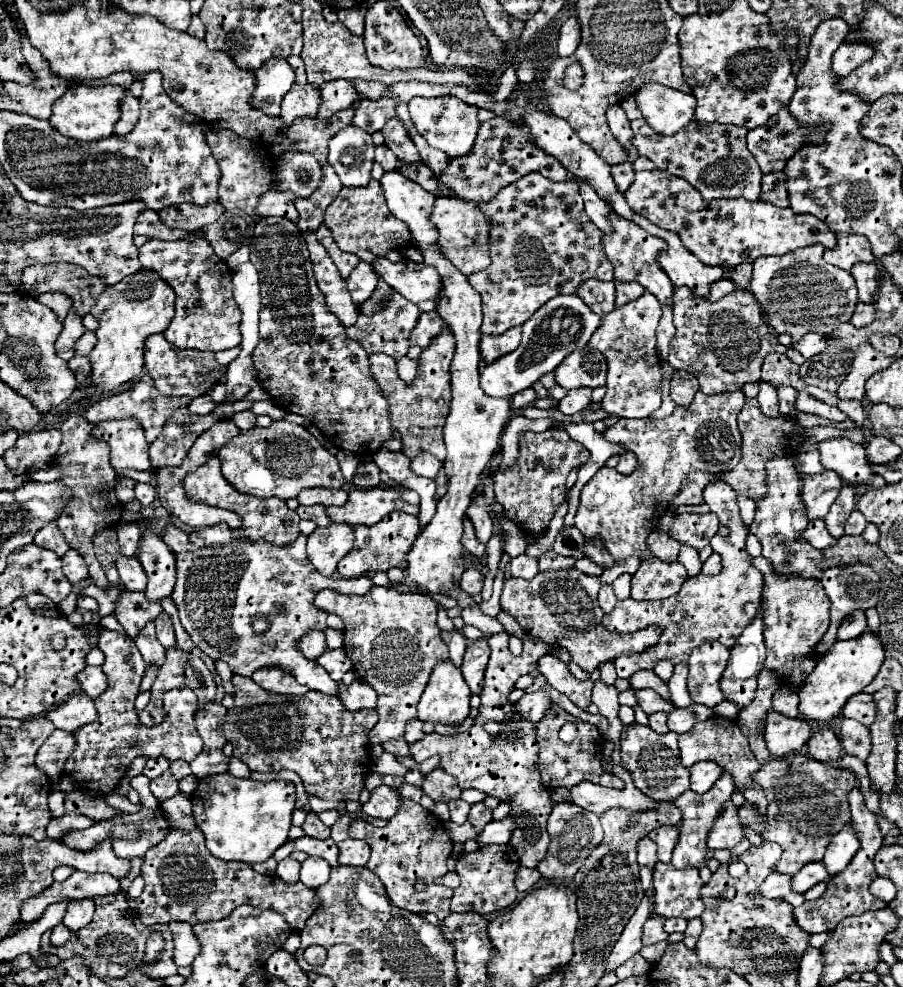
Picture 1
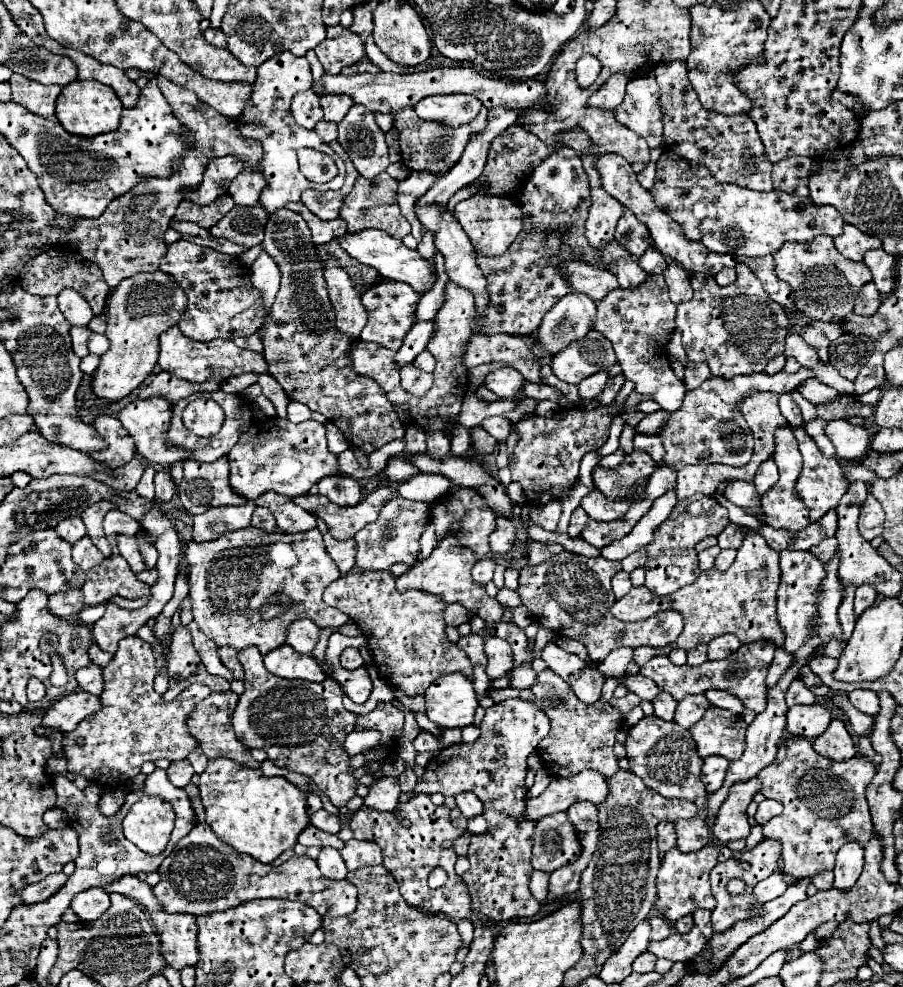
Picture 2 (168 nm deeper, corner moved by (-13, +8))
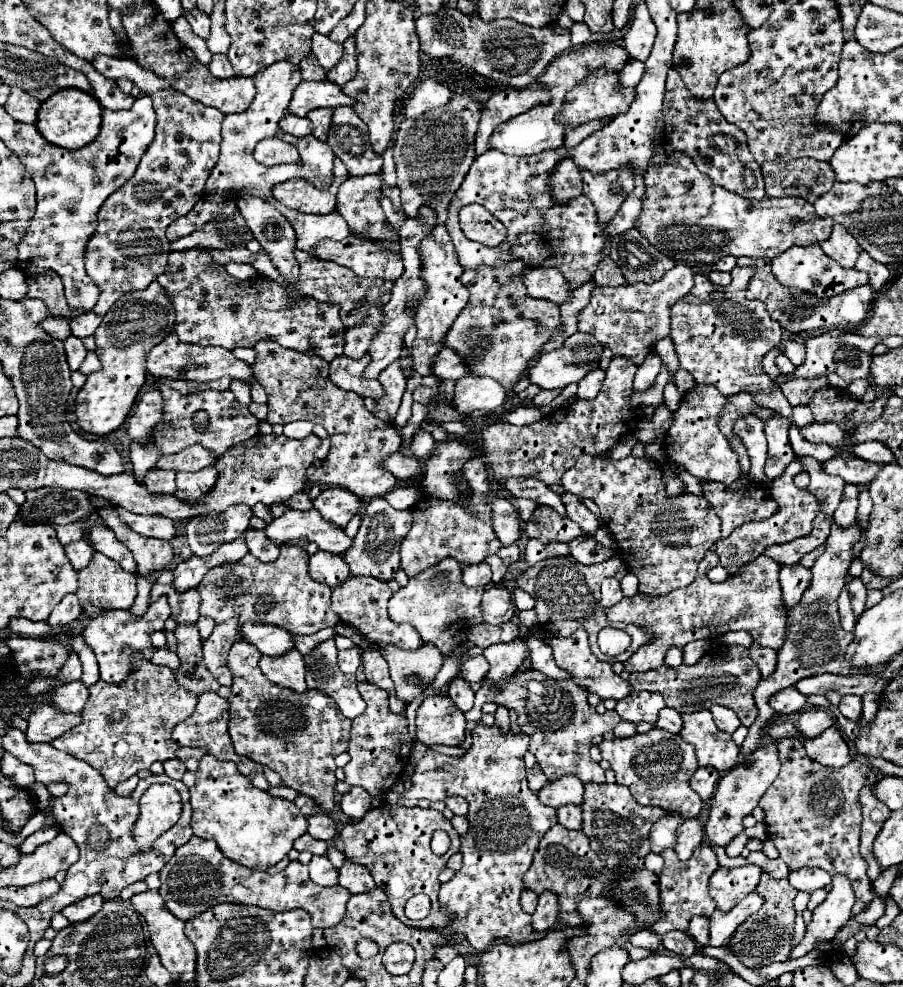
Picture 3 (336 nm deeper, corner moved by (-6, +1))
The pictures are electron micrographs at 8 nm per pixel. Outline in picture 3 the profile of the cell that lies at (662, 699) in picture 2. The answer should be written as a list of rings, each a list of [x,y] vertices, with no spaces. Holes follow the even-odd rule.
[[[631,690],[631,694],[625,700],[617,702],[617,714],[627,720],[627,722],[651,722],[655,724],[657,720],[657,712],[665,706],[663,696],[655,694],[655,692],[635,692]]]

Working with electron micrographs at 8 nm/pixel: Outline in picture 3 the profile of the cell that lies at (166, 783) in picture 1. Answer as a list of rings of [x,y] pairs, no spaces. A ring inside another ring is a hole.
[[[177,758],[163,762],[163,768],[165,768],[165,774],[169,778],[175,778],[175,780],[181,780],[183,774],[185,774],[185,764],[181,760],[177,760]]]

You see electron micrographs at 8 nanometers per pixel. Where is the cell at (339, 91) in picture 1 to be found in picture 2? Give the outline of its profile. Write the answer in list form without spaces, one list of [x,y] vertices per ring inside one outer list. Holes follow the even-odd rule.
[[[326,93],[322,95],[320,101],[322,109],[324,109],[324,119],[326,121],[334,121],[340,123],[344,119],[344,115],[348,113],[348,109],[354,105],[350,95],[338,95],[338,93]]]

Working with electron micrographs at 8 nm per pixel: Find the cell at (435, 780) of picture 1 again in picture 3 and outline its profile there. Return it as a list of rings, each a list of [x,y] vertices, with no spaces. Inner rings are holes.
[[[479,724],[473,732],[473,744],[467,750],[465,756],[461,758],[447,758],[435,750],[427,750],[427,754],[413,764],[413,786],[399,794],[385,794],[385,800],[389,804],[399,804],[399,806],[417,806],[417,800],[427,798],[427,800],[443,800],[449,796],[463,796],[469,804],[469,830],[461,836],[461,856],[463,856],[463,866],[461,870],[441,886],[439,890],[439,902],[441,908],[453,916],[451,918],[451,934],[461,934],[469,940],[469,944],[477,950],[483,952],[491,942],[507,938],[507,942],[523,944],[533,928],[531,928],[531,916],[525,914],[519,908],[519,894],[523,890],[523,874],[529,870],[533,852],[543,838],[543,834],[557,822],[557,810],[549,808],[539,802],[537,794],[533,794],[527,786],[525,778],[525,762],[523,754],[527,752],[527,734],[501,734],[497,726],[487,728]]]

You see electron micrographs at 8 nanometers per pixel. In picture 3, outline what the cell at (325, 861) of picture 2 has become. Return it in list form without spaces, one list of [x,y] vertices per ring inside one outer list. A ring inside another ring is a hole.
[[[313,856],[313,860],[309,862],[309,876],[317,886],[337,884],[337,870],[333,868],[327,856]]]

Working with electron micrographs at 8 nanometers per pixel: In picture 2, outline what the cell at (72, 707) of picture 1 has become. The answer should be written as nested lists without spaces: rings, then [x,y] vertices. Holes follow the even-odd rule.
[[[76,691],[70,693],[58,701],[46,711],[42,725],[44,727],[56,727],[58,731],[72,731],[78,727],[80,721],[84,721],[88,715],[94,715],[102,709],[100,697],[86,693],[86,691]]]

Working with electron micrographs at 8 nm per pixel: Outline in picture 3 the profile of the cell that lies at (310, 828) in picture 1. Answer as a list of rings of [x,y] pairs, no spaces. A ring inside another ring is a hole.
[[[323,810],[315,812],[313,816],[309,816],[307,822],[309,822],[309,834],[311,834],[313,838],[317,838],[317,840],[329,842],[329,840],[333,840],[335,834],[337,834],[333,818],[331,818],[329,814],[325,814]]]

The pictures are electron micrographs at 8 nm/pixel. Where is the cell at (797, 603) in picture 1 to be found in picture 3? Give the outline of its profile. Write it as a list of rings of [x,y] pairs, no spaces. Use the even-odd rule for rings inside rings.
[[[801,564],[781,568],[781,588],[783,588],[783,600],[785,600],[787,610],[791,610],[801,600],[809,582],[811,582],[809,568],[805,568]]]

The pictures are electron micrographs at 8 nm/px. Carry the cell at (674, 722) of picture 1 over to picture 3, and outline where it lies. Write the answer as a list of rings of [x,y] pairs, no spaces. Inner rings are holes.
[[[663,708],[663,710],[659,712],[659,718],[657,718],[655,726],[657,726],[657,728],[663,728],[663,730],[667,730],[667,732],[677,734],[677,732],[681,730],[681,726],[683,726],[683,720],[681,720],[681,714],[679,714],[679,712],[675,712],[675,710],[671,710],[671,708]]]

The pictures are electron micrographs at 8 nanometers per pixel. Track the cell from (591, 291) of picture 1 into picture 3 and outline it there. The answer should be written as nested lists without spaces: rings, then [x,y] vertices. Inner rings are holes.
[[[527,268],[523,270],[523,284],[529,296],[551,300],[555,304],[565,304],[571,298],[571,292],[563,280],[563,274],[553,268]]]

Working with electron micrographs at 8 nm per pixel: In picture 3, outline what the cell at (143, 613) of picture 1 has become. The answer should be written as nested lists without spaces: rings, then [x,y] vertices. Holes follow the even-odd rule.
[[[95,552],[91,562],[77,572],[79,576],[79,602],[83,608],[83,614],[87,618],[95,618],[97,614],[101,614],[103,610],[115,610],[115,608],[123,608],[129,610],[135,602],[137,596],[137,576],[133,572],[125,572],[119,564],[115,564],[111,558]]]

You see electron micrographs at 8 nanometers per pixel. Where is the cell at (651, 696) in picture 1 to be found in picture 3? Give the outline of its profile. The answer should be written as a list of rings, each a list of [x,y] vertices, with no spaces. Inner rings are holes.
[[[579,628],[579,630],[575,632],[575,636],[569,636],[569,638],[553,638],[549,644],[553,646],[553,654],[555,654],[557,666],[563,668],[565,672],[569,672],[571,678],[573,678],[573,682],[575,682],[577,686],[581,686],[581,688],[597,694],[601,700],[605,700],[605,698],[613,698],[613,700],[623,700],[623,698],[627,698],[629,692],[631,692],[629,682],[627,682],[627,680],[621,680],[621,678],[611,670],[611,666],[609,666],[607,662],[601,662],[601,660],[597,660],[597,658],[593,656],[587,638],[589,638],[589,634],[587,634],[587,630],[583,630],[583,628]]]

